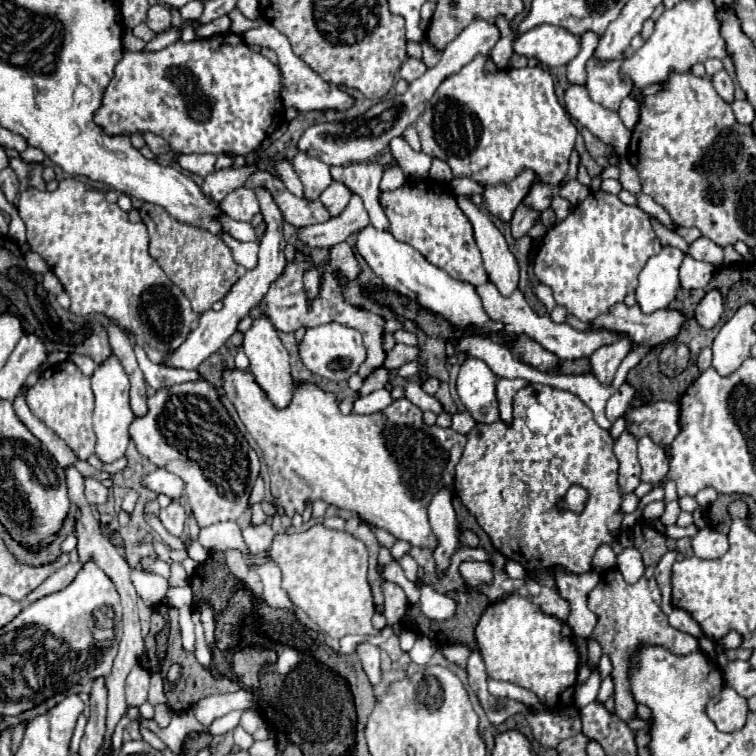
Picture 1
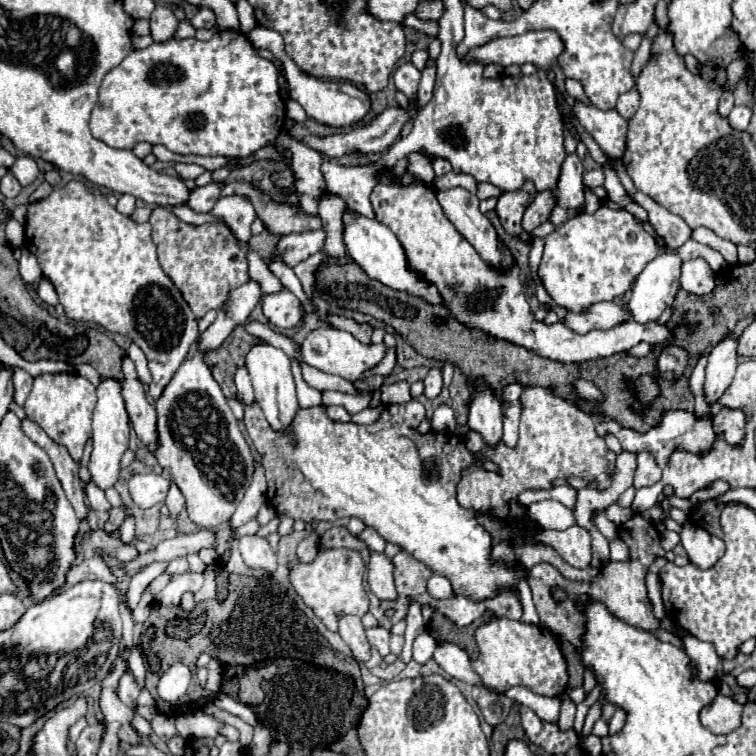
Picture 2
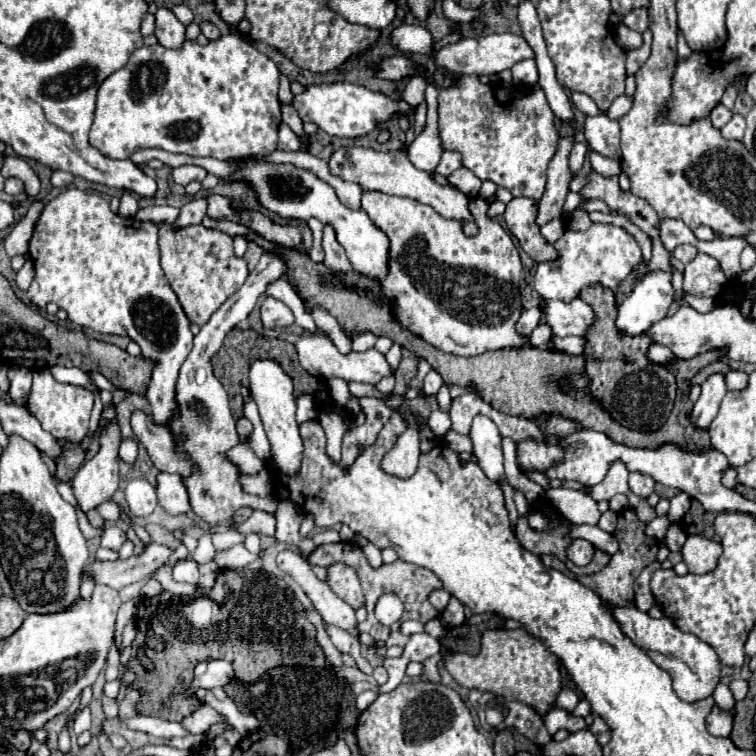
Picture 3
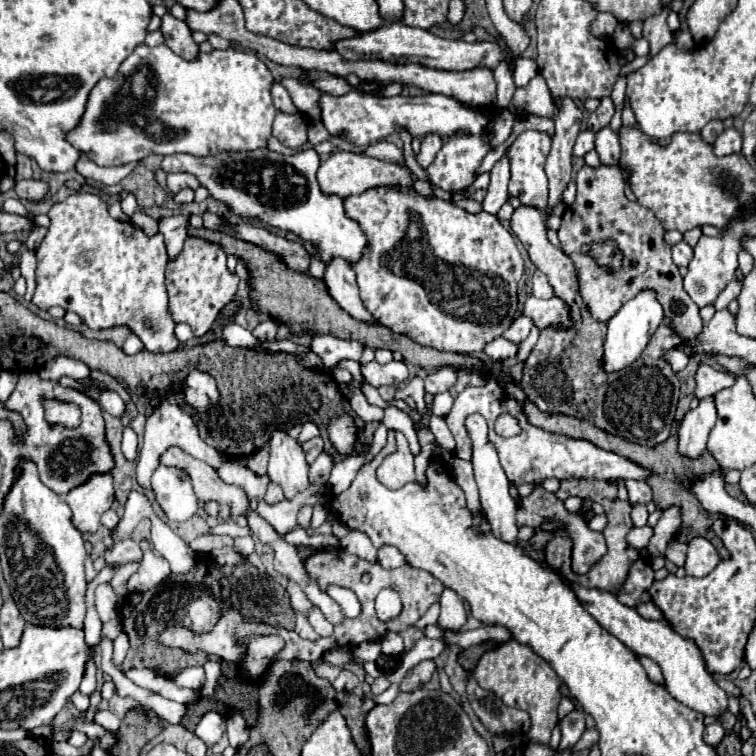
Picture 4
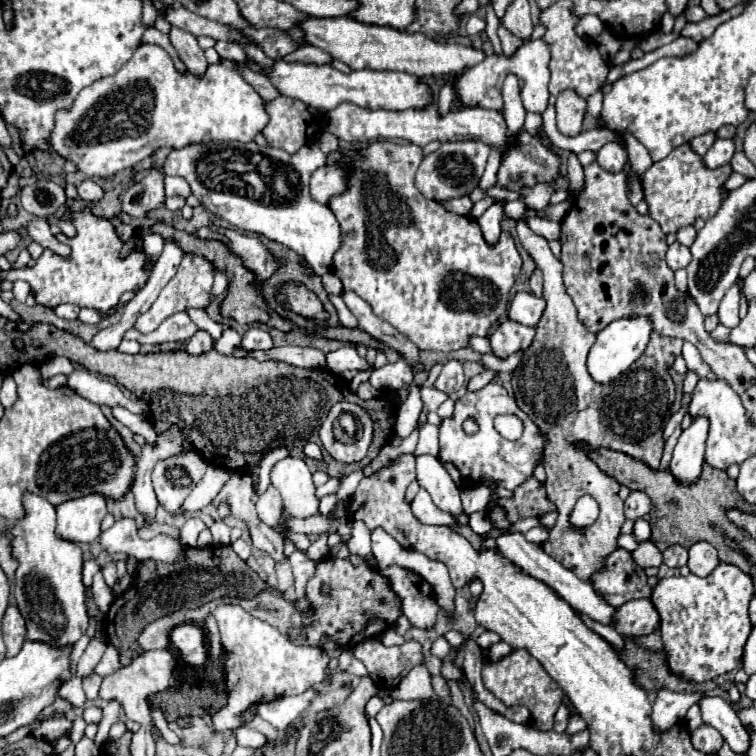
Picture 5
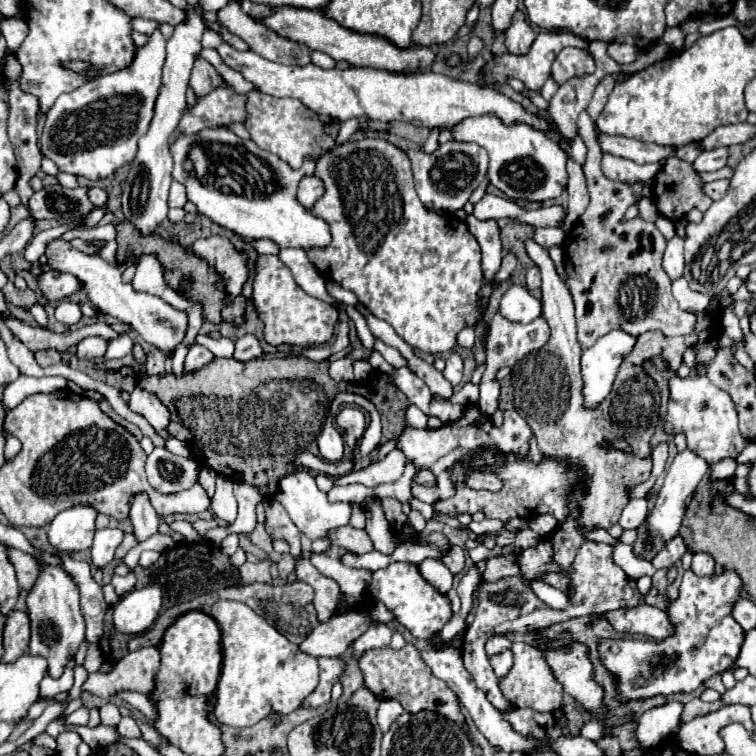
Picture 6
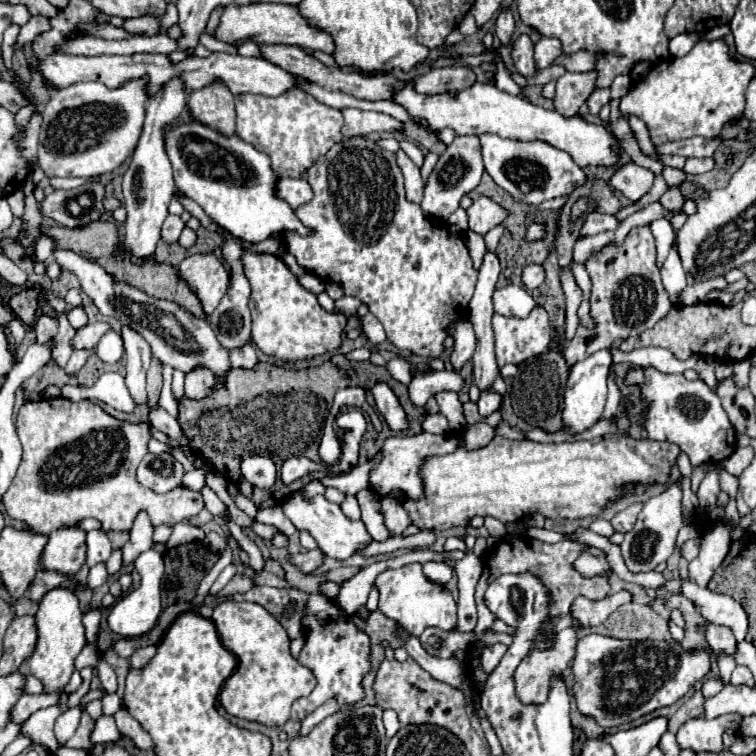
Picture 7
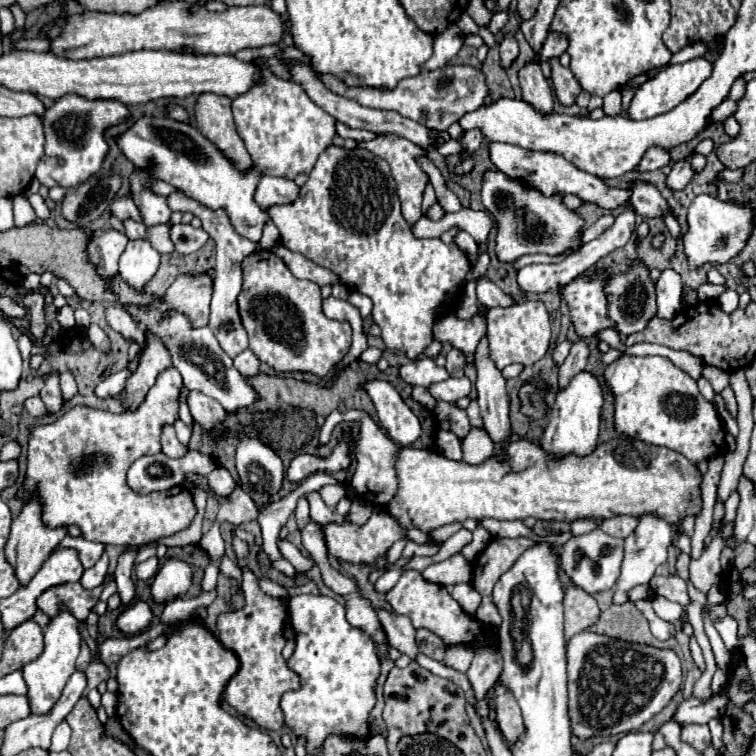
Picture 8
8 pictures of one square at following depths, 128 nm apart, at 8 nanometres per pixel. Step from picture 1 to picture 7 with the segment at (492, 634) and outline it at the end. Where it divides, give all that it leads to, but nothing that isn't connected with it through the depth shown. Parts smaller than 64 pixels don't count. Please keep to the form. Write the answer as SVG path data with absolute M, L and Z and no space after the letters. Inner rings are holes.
M568 626L566 630L558 632L556 636L556 644L552 650L548 652L530 652L520 668L516 670L516 692L520 696L520 700L524 700L524 704L542 704L548 698L548 680L552 674L560 674L562 670L568 668L570 660L574 658L574 646L576 646L576 630L578 626Z

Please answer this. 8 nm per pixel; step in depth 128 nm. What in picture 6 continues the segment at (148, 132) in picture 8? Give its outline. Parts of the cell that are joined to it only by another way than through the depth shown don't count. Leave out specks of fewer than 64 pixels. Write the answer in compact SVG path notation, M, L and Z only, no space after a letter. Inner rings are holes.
M204 128L196 134L180 134L170 146L174 158L174 180L186 186L188 200L196 204L198 212L212 222L244 236L270 238L280 248L324 248L330 244L328 224L312 216L296 200L298 182L314 172L314 160L306 160L300 170L288 168L284 160L260 150L252 140L242 140L226 128ZM192 146L198 146L208 156L204 166L188 158Z

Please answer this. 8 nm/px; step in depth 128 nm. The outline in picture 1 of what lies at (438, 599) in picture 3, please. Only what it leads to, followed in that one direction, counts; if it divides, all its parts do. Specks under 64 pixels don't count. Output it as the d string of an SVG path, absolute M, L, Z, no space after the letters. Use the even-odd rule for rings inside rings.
M442 488L434 498L428 508L430 524L434 534L438 536L438 548L434 550L434 560L436 560L436 570L438 578L444 576L444 572L450 566L450 558L456 550L456 514L452 508L452 492L450 488Z

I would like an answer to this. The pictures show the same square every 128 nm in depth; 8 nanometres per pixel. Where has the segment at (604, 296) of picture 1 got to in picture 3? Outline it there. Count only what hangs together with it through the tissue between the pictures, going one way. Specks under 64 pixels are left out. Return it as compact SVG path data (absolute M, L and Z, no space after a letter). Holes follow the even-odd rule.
M592 224L592 228L584 232L564 232L564 236L554 244L560 252L556 262L538 264L534 276L534 288L544 300L574 300L578 298L580 290L600 282L610 290L616 290L616 284L628 276L628 272L642 262L640 246L636 244L634 236L626 230L608 226L608 224Z

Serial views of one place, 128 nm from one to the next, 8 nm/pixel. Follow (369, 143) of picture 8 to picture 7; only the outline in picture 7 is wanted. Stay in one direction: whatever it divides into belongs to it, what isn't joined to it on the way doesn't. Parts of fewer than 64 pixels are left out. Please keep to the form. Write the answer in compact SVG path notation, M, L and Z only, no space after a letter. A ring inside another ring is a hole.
M402 150L396 152L396 162L398 162L398 168L400 168L402 174L404 174L406 198L408 198L410 202L414 202L414 204L420 204L422 192L424 192L424 184L422 184L422 178L420 178L420 168L418 168Z

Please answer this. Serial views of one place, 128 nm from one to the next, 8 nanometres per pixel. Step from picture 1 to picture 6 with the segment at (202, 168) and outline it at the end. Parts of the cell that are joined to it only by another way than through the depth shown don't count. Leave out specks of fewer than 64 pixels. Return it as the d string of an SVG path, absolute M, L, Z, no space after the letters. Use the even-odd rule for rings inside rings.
M172 182L172 186L170 186L170 200L168 200L168 206L170 208L184 208L184 204L188 202L188 198L186 198L186 188L184 188L184 184L180 184L180 182Z

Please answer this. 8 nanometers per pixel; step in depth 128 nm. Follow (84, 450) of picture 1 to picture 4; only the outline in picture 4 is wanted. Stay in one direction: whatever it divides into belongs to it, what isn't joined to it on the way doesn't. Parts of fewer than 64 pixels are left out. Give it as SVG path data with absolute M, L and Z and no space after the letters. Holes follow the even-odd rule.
M46 400L44 408L46 408L46 420L50 424L62 424L68 428L74 428L76 424L80 424L80 408L76 408L76 404Z

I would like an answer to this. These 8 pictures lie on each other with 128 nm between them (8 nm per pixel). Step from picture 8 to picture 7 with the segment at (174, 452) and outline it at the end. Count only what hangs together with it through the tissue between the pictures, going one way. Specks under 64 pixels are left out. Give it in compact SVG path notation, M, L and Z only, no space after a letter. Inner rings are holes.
M154 408L154 410L150 412L150 424L152 424L156 430L164 432L170 440L178 440L178 438L182 436L182 428L180 428L178 420L172 418L172 416L170 416L166 410L162 410L162 408Z

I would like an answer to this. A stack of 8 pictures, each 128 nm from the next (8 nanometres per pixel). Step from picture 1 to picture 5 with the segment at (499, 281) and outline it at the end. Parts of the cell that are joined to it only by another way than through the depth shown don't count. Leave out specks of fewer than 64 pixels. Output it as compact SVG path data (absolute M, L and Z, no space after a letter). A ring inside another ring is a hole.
M326 164L310 176L310 196L312 200L326 204L332 196L344 192L346 188L346 168L340 164Z

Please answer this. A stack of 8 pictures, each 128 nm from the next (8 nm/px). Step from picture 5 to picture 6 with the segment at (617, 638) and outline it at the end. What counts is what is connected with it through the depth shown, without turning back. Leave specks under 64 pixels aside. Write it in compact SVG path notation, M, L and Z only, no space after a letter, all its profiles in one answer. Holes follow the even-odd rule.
M498 556L498 558L492 558L492 560L486 562L486 570L484 570L482 578L486 582L496 582L496 580L500 580L504 576L512 576L516 572L518 572L518 568L512 560L508 560L504 556ZM536 580L536 584L532 584L532 588L540 596L540 600L544 600L550 608L556 608L556 610L564 608L564 592L562 590L552 588L550 584L540 582L540 580Z

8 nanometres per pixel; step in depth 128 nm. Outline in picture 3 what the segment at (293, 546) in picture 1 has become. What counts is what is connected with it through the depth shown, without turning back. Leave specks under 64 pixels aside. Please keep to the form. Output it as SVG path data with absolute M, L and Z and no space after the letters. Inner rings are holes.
M334 564L328 568L328 586L336 592L338 598L348 602L352 608L364 604L364 594L360 588L360 580L356 580L356 572L344 564Z

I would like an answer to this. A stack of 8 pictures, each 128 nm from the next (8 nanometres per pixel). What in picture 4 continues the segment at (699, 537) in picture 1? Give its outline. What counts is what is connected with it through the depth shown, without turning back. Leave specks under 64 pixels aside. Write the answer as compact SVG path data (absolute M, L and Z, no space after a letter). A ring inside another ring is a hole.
M692 538L688 542L688 558L684 564L684 570L688 576L702 578L710 574L718 562L720 562L720 556L706 538Z

